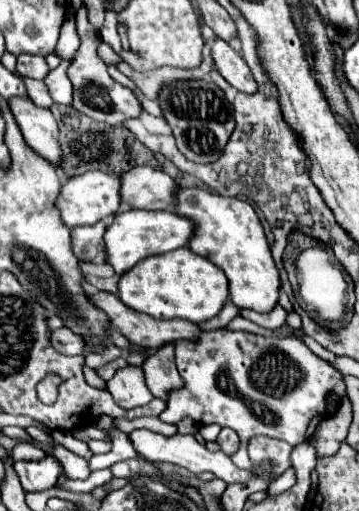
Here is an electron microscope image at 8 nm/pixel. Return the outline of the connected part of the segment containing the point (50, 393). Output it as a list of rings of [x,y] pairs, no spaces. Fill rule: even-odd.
[[[49,373],[45,375],[39,385],[37,385],[37,393],[41,401],[55,401],[57,399],[57,389],[62,383],[61,377],[57,373]]]

